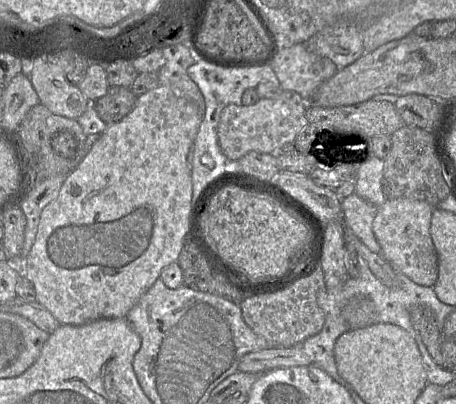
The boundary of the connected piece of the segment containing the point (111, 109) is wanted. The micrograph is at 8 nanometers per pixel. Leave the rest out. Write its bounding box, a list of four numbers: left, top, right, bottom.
[95,87,136,125]

